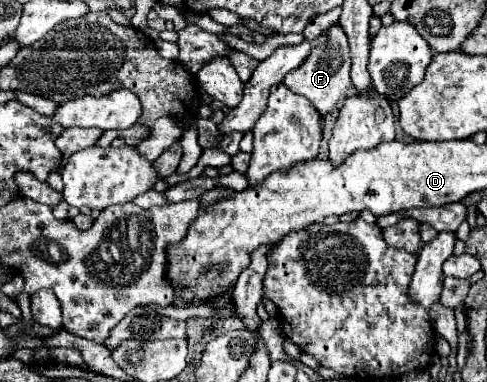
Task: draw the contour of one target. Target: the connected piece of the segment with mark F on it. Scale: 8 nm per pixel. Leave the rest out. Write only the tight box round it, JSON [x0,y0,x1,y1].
[283,25,351,119]

